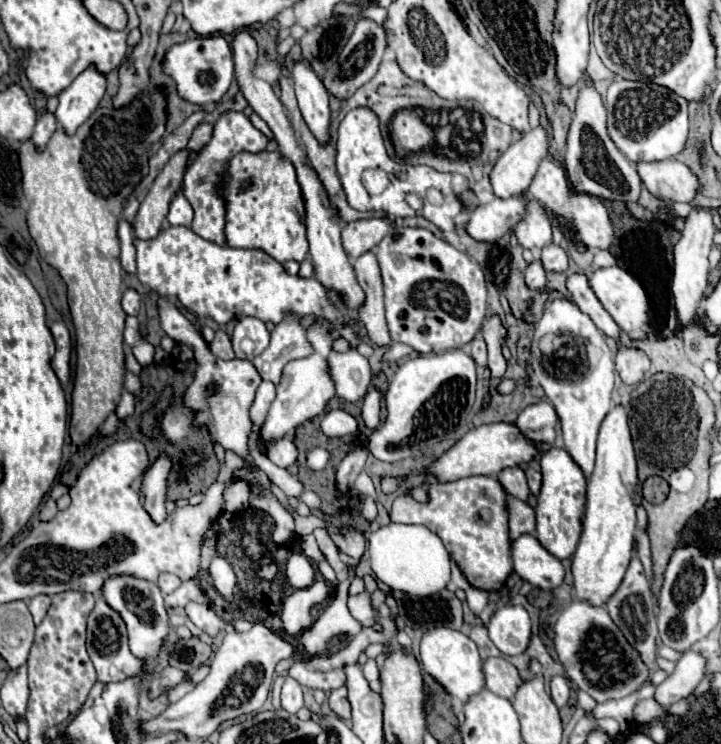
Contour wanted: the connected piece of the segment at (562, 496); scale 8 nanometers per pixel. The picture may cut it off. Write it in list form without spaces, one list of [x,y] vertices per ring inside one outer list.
[[[552,448],[540,458],[542,464],[542,490],[536,506],[536,538],[558,560],[566,560],[574,554],[576,542],[582,532],[582,516],[586,502],[586,478],[570,454],[562,448]]]

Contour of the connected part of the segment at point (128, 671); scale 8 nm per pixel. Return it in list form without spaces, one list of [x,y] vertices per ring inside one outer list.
[[[98,598],[94,610],[88,614],[88,642],[86,644],[88,644],[88,654],[94,662],[100,682],[118,682],[118,680],[124,680],[126,676],[140,672],[140,660],[134,658],[132,652],[128,650],[126,624],[114,608],[108,608],[108,602],[104,598]]]

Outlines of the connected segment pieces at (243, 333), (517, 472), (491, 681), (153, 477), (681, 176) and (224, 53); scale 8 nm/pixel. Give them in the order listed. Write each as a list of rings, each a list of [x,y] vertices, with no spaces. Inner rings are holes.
[[[240,318],[236,322],[234,334],[232,334],[232,344],[236,358],[240,360],[254,360],[264,352],[268,346],[270,332],[266,330],[266,324],[258,318]]]
[[[504,468],[498,476],[496,476],[502,486],[512,494],[516,496],[518,500],[524,500],[528,502],[528,496],[530,496],[530,488],[528,488],[528,482],[526,482],[526,474],[522,468]]]
[[[504,658],[484,660],[484,674],[486,674],[486,688],[498,696],[504,696],[506,700],[512,700],[520,684],[524,684],[526,680],[518,672],[518,668]]]
[[[160,454],[156,462],[142,476],[142,494],[144,508],[152,516],[154,522],[162,522],[166,516],[166,492],[168,492],[168,474],[172,470],[172,460],[168,454]]]
[[[674,158],[650,164],[636,164],[636,170],[646,184],[646,188],[660,200],[672,202],[692,202],[700,192],[698,176]]]
[[[196,36],[168,50],[164,58],[164,70],[176,80],[178,94],[190,104],[218,102],[234,80],[234,58],[224,36]]]

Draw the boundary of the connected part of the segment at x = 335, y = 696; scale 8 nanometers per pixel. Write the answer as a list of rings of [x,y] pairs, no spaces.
[[[342,686],[338,690],[332,690],[330,694],[330,708],[344,720],[350,720],[350,702],[348,702],[348,688]]]

